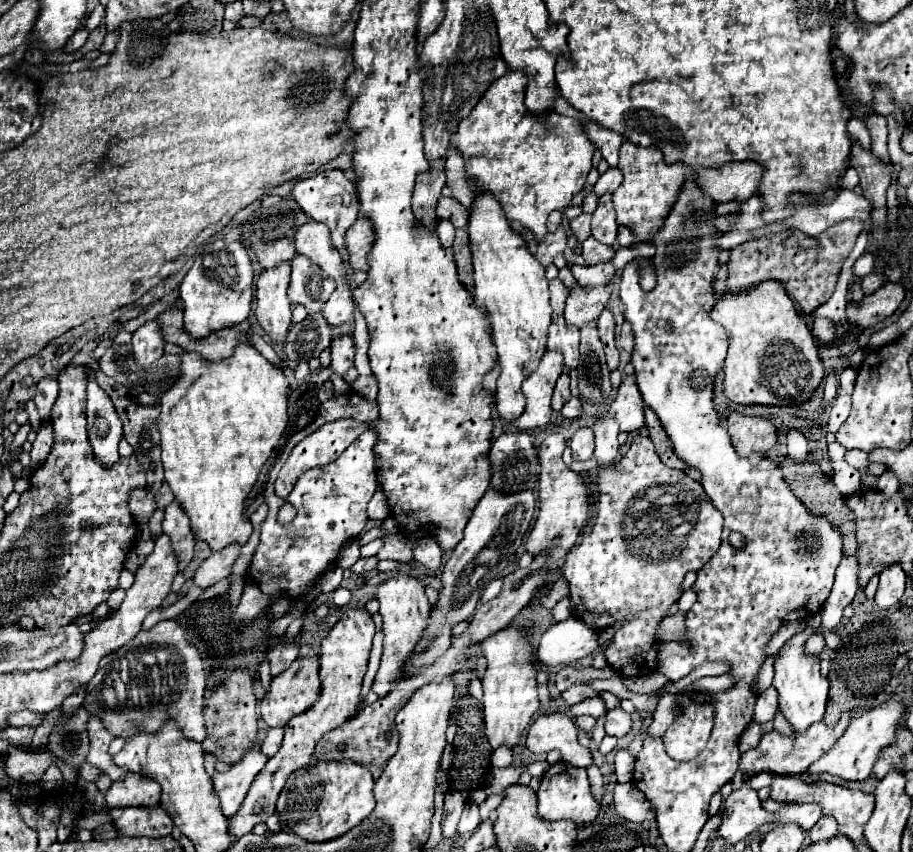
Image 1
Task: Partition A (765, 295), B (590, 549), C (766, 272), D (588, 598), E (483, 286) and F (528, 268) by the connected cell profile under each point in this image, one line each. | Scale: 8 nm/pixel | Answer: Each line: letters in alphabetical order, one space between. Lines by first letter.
A
B D
C
E F

